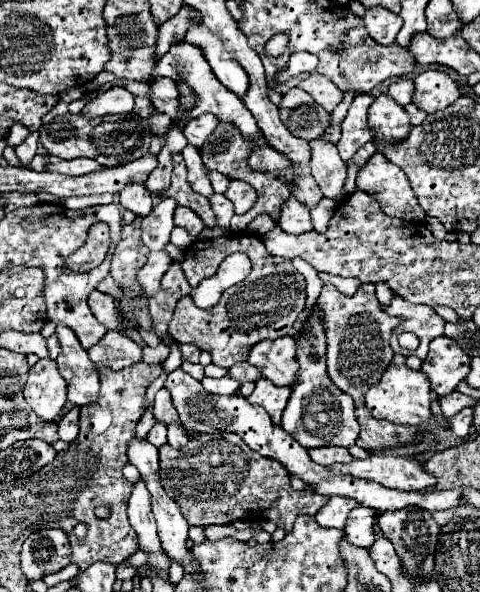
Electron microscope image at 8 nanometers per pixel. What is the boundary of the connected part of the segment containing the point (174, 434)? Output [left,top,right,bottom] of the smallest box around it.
[168,425,190,447]

